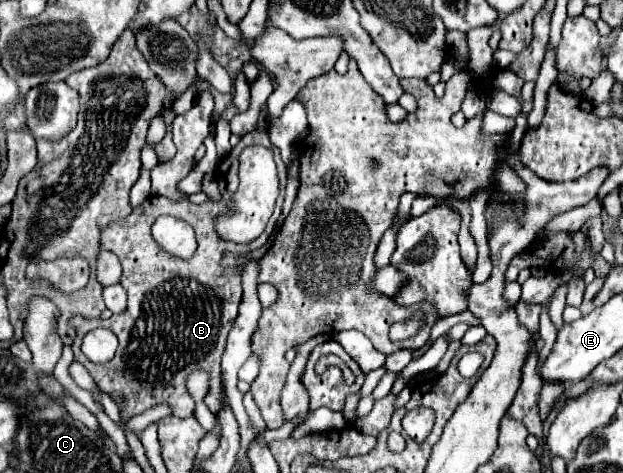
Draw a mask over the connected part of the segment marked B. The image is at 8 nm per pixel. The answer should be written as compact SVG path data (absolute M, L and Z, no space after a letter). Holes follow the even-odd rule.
M254 129L240 139L240 143L218 163L220 167L214 173L214 179L222 191L220 203L204 203L194 205L188 199L184 201L170 201L166 197L148 197L142 205L134 207L134 211L118 221L108 223L100 233L100 245L106 251L112 251L122 265L120 285L128 291L128 309L124 315L112 315L108 321L102 319L82 319L76 327L76 339L72 343L72 351L78 363L82 363L92 379L98 383L100 391L108 395L120 395L124 399L122 405L122 421L142 413L144 409L158 405L162 401L174 407L176 417L190 417L194 413L194 399L188 395L184 385L184 367L200 367L212 373L212 387L204 397L208 409L216 415L226 405L226 395L222 389L220 377L220 359L226 349L226 337L232 329L232 323L238 317L238 305L242 301L242 283L236 281L236 269L222 269L220 259L226 251L234 253L248 253L256 247L262 247L274 225L282 213L284 201L284 187L286 187L286 165L280 159L280 149L270 143L268 133ZM246 145L268 145L274 151L274 160L278 165L278 179L280 179L280 195L276 201L276 209L266 225L264 233L250 241L250 243L234 243L224 241L218 237L216 219L218 215L226 213L226 205L232 203L232 197L238 189L238 157ZM160 215L174 215L184 219L196 231L198 249L192 259L176 259L170 257L166 251L158 249L150 227ZM98 327L110 329L118 337L116 355L106 363L92 363L82 355L80 343L82 337Z

